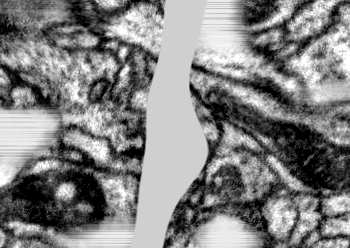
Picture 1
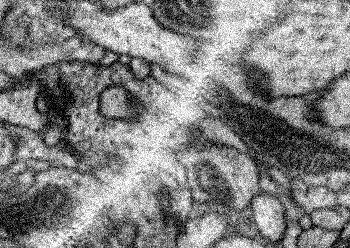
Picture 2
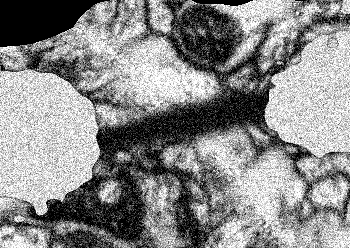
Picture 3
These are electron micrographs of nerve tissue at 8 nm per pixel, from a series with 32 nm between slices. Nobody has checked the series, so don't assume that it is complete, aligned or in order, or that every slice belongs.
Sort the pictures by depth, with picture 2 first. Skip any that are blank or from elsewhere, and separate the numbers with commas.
2, 3, 1

